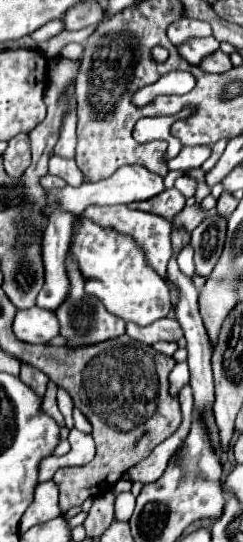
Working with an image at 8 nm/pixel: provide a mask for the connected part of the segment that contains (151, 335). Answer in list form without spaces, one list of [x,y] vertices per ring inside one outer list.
[[[161,318],[149,326],[137,326],[133,322],[127,324],[127,336],[131,336],[137,342],[143,344],[155,344],[155,342],[177,342],[181,338],[181,326],[175,318]]]

